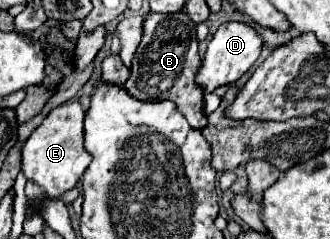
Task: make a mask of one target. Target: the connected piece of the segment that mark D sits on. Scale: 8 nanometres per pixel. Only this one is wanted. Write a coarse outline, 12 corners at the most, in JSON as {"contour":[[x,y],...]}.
{"contour":[[224,22],[196,82],[206,92],[236,82],[264,40],[252,26]]}

